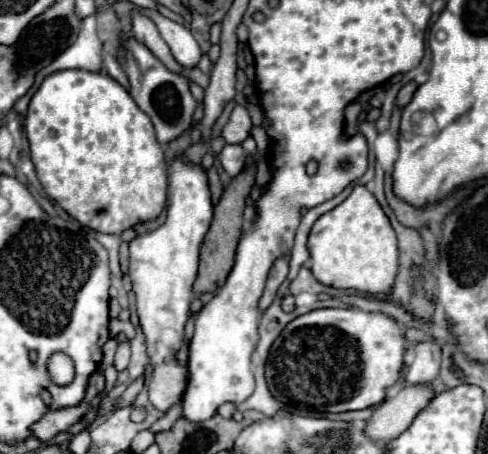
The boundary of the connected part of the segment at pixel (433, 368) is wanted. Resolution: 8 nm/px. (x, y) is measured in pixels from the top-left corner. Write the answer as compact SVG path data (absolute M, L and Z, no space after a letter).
M422 342L414 348L414 362L408 368L406 384L428 384L438 378L440 372L440 348L432 342Z

